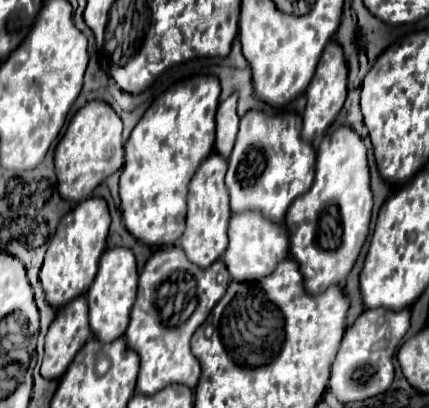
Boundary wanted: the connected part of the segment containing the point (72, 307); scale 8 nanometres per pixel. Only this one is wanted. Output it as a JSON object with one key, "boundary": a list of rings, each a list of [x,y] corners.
{"boundary":[[[79,296],[67,306],[59,308],[57,318],[49,326],[49,332],[45,336],[41,376],[47,380],[61,378],[89,336],[91,328],[87,320],[87,300]]]}

